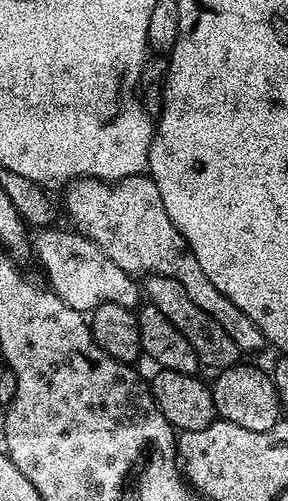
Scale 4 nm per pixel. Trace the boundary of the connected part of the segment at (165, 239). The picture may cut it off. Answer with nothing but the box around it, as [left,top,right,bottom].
[66,173,265,352]

